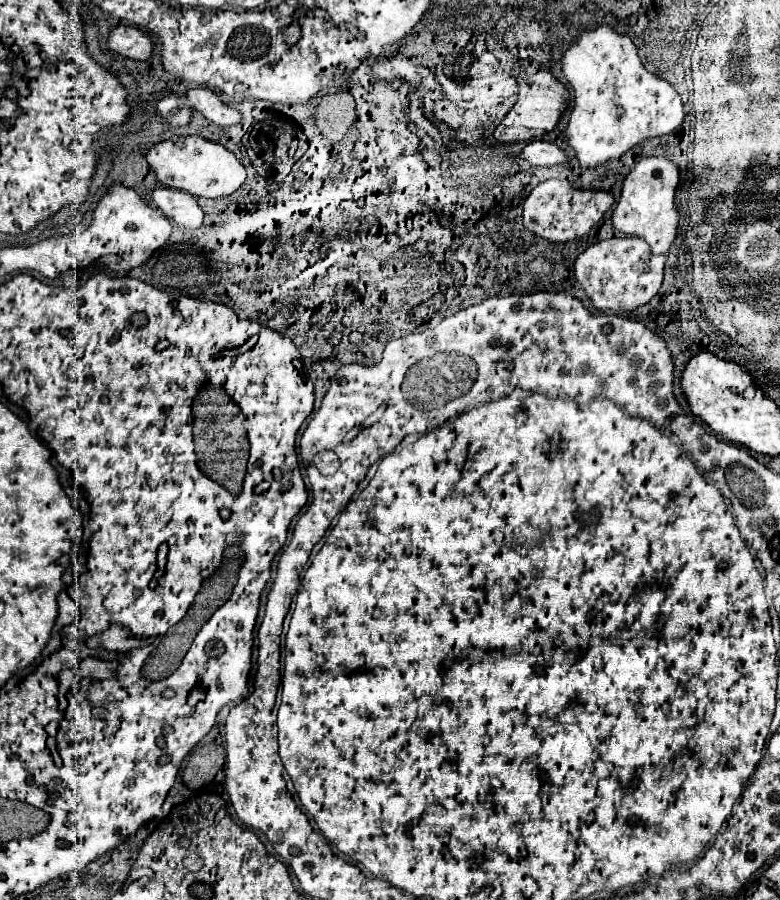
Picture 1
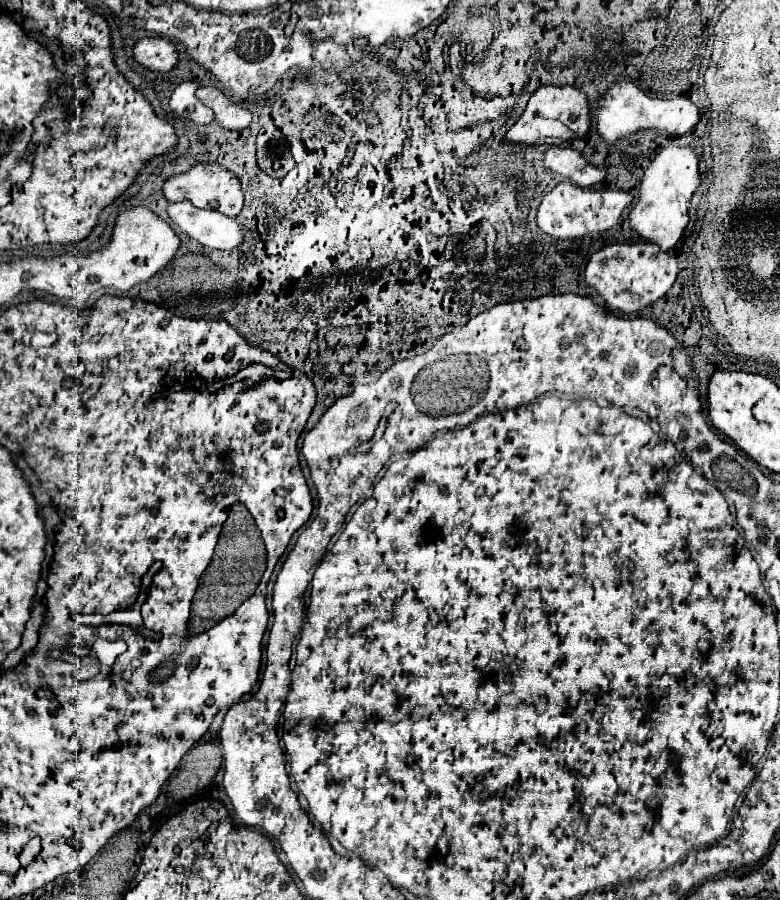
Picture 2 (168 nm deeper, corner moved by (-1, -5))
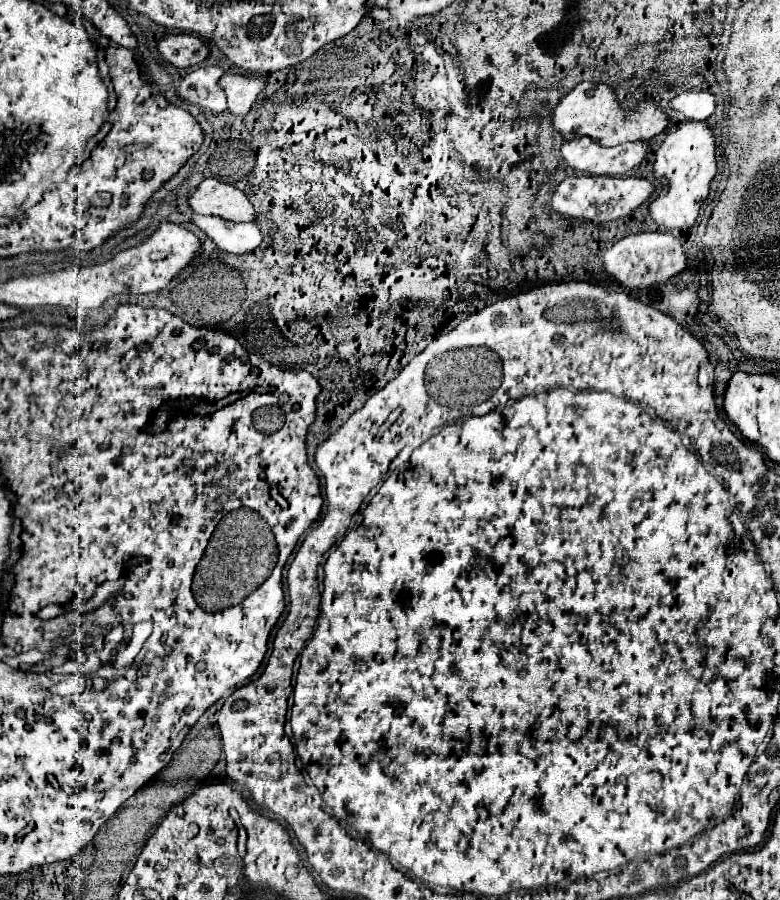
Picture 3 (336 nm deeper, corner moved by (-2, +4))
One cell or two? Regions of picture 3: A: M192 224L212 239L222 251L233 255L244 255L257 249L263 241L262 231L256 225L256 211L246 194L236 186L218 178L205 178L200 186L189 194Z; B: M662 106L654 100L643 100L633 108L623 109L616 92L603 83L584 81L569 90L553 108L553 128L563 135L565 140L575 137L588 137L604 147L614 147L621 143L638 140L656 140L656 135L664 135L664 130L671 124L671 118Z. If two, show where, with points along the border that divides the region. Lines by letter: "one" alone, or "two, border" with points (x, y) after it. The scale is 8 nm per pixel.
A: two, border (192, 212), (197, 212), (201, 215), (219, 216), (233, 222), (254, 222)
B: one

